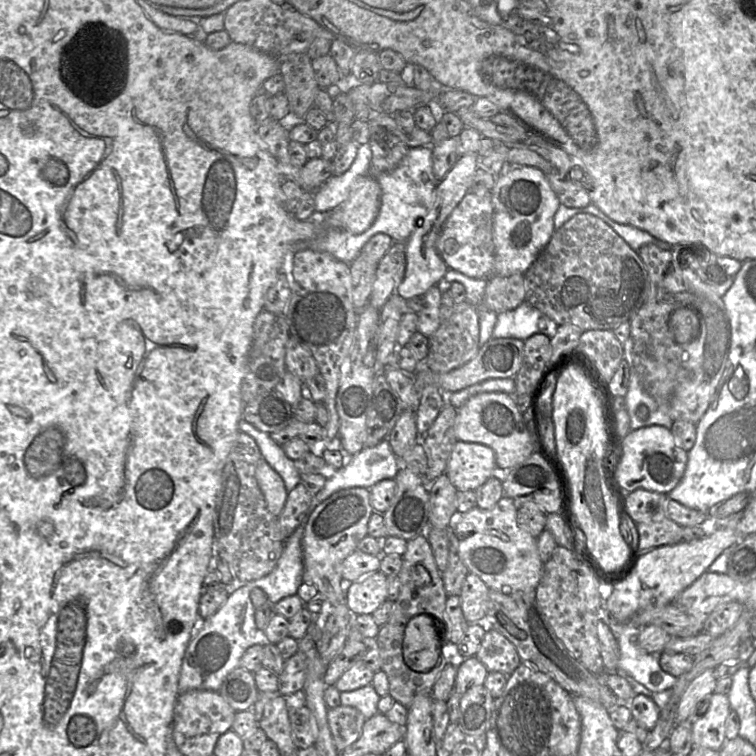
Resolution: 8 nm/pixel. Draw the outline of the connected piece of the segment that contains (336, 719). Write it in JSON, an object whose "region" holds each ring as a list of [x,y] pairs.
{"region":[[[339,705],[328,709],[327,720],[335,747],[342,752],[359,738],[367,719],[357,708]]]}

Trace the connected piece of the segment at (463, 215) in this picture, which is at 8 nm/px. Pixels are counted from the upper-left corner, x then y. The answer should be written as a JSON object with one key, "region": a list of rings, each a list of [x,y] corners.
{"region":[[[469,191],[463,197],[436,240],[436,249],[449,269],[475,279],[487,279],[494,274],[493,216],[491,195],[477,195]]]}

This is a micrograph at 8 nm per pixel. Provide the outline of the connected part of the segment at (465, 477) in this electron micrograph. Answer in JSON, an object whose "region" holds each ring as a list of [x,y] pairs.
{"region":[[[458,440],[448,459],[445,474],[460,491],[475,491],[490,477],[498,474],[492,448]]]}

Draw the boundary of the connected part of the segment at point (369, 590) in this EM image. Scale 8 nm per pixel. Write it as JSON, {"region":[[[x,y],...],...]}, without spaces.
{"region":[[[381,571],[346,584],[345,602],[353,615],[372,615],[386,600],[387,576]]]}

